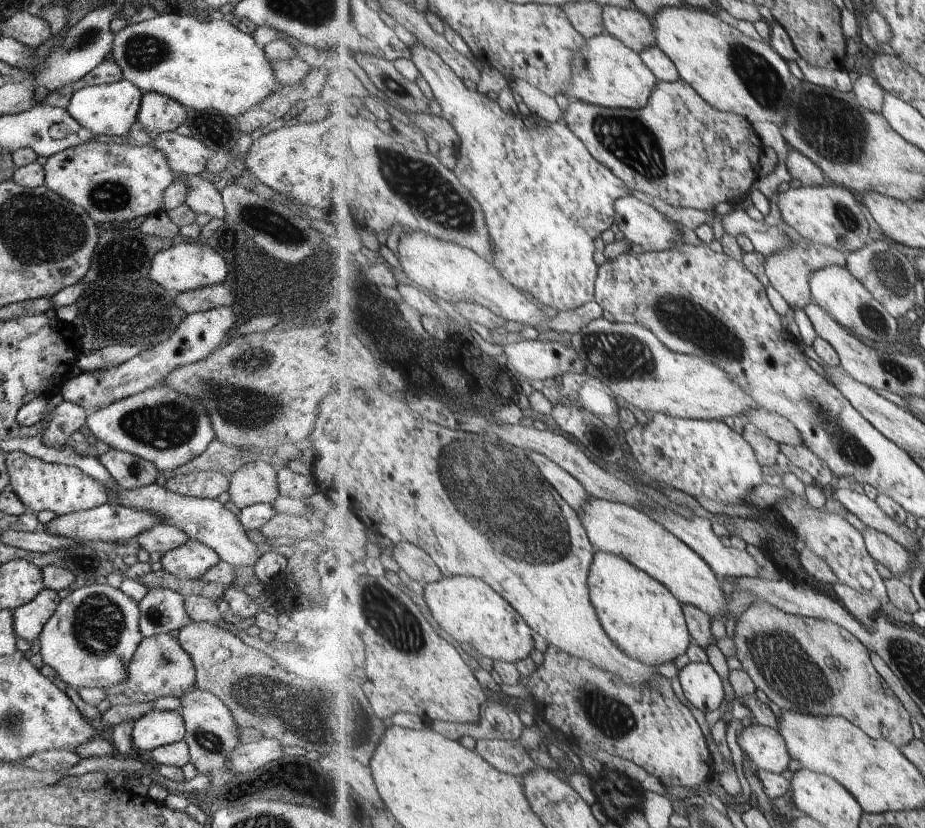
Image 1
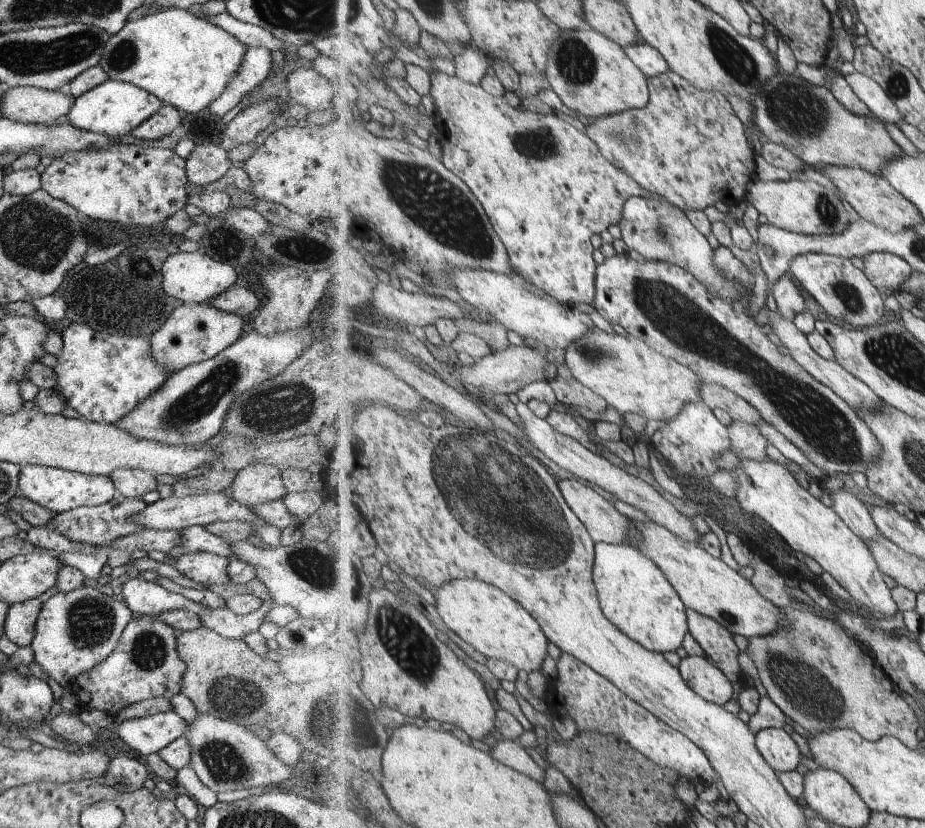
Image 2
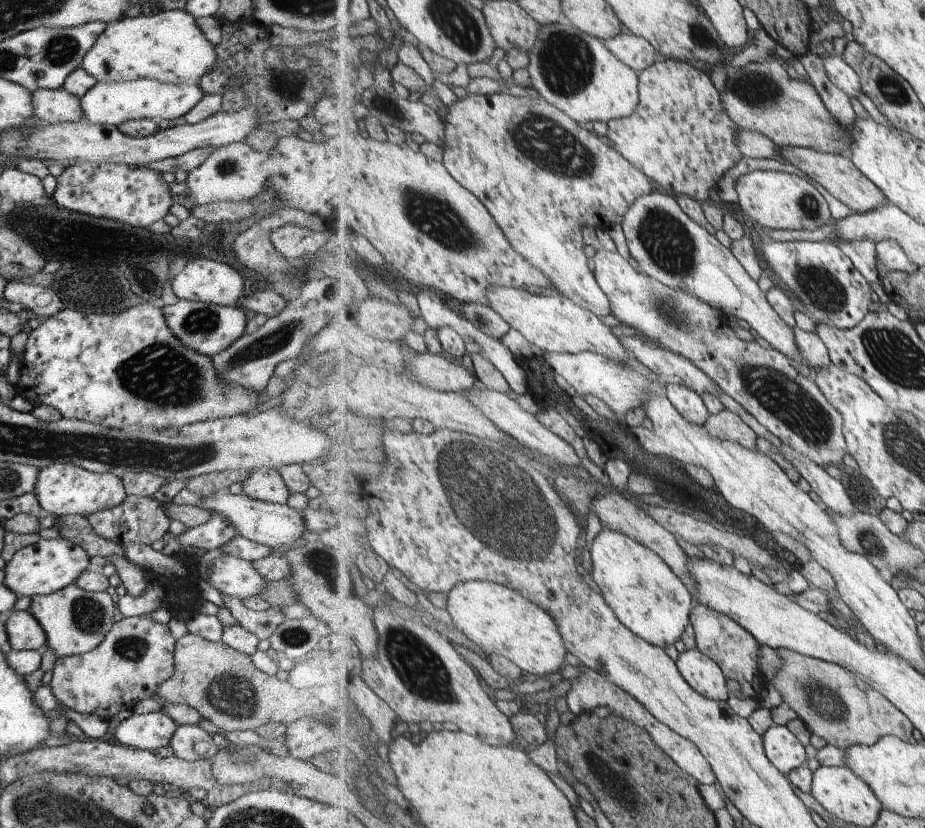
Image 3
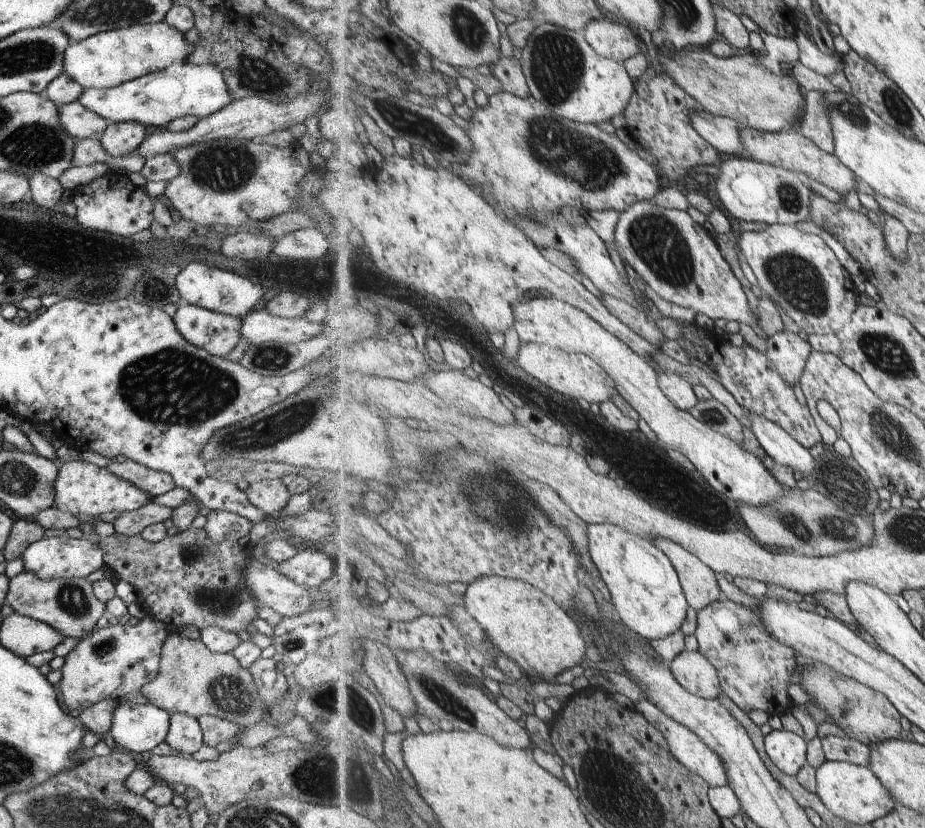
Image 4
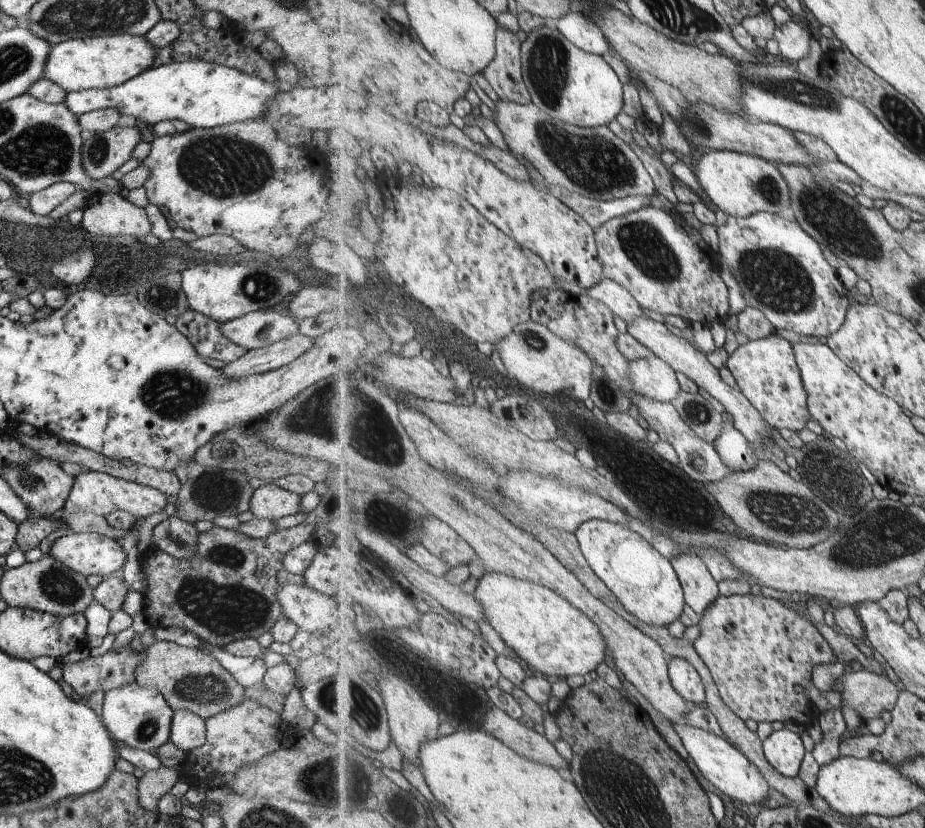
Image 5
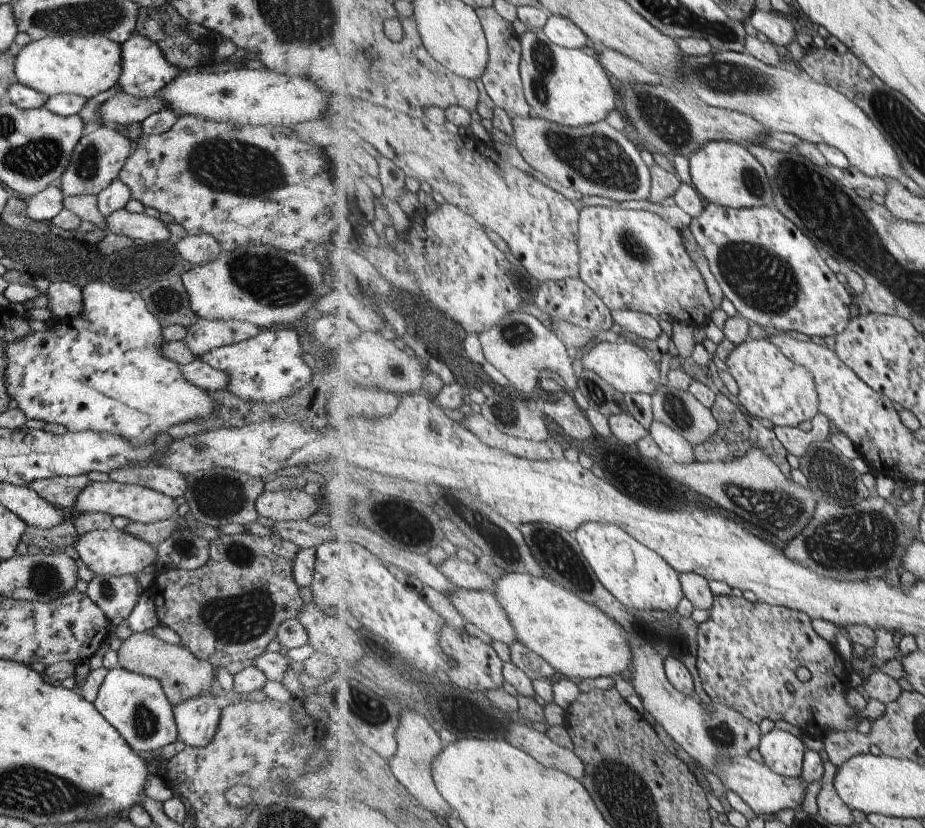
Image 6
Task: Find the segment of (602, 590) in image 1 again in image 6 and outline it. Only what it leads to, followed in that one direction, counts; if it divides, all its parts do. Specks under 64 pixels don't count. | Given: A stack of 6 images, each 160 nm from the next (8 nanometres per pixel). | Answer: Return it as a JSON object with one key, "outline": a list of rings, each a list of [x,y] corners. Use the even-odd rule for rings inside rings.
{"outline":[[[585,522],[574,535],[590,567],[607,590],[626,607],[645,611],[666,610],[669,614],[677,612],[685,597],[680,573],[657,551],[651,550],[618,525],[609,523]]]}

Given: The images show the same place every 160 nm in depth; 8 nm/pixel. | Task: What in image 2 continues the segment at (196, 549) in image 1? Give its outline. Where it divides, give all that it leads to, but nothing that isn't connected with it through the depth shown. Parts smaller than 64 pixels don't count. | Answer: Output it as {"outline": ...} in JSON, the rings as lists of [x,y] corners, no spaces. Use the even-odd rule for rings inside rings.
{"outline":[[[203,551],[183,553],[174,558],[173,566],[179,574],[183,574],[199,584],[225,584],[227,578],[225,567],[228,560],[215,553]]]}

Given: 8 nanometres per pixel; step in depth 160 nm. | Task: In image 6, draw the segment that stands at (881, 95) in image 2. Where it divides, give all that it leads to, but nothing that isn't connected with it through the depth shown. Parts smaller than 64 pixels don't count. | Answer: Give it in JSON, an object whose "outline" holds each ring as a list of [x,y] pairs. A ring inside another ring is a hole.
{"outline":[[[755,10],[747,19],[777,46],[786,48],[795,41],[795,36],[797,36],[791,18],[785,14],[777,14],[777,11],[762,12],[761,10]]]}

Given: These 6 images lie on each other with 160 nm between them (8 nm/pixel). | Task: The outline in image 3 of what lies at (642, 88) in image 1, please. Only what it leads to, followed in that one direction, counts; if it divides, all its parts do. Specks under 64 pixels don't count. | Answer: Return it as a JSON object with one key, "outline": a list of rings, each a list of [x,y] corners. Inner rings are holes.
{"outline":[[[568,21],[543,26],[540,38],[529,56],[528,69],[539,96],[565,111],[580,124],[588,120],[608,123],[615,119],[628,117],[640,105],[638,72],[617,58],[603,39],[587,34]]]}

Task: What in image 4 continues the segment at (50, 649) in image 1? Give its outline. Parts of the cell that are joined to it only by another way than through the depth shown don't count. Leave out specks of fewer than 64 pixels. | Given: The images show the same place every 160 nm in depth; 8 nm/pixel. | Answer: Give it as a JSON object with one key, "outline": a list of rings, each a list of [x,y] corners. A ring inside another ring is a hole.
{"outline":[[[21,571],[8,579],[5,595],[8,604],[15,613],[25,615],[54,628],[63,638],[81,640],[94,630],[96,622],[104,613],[104,602],[98,601],[92,591],[92,584],[82,578],[52,579],[39,581],[34,574]]]}

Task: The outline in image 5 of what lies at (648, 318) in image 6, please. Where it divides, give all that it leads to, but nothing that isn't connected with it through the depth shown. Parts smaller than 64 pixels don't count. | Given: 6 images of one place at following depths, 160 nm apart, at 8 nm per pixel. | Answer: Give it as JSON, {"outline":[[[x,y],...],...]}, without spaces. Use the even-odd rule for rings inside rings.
{"outline":[[[604,278],[599,284],[595,284],[591,288],[557,280],[557,288],[555,289],[563,289],[577,295],[585,294],[586,297],[598,299],[626,324],[629,324],[635,317],[644,315],[643,310],[641,310],[642,306],[637,302],[633,293],[609,278]]]}

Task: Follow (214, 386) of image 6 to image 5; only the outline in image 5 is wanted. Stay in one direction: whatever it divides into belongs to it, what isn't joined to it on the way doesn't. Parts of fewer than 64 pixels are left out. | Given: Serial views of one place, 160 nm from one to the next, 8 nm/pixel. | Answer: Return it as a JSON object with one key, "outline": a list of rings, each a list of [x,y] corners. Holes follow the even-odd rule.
{"outline":[[[297,332],[297,334],[281,339],[276,343],[258,349],[249,349],[237,360],[222,367],[222,373],[228,377],[239,378],[253,373],[266,373],[278,369],[309,350],[314,344],[314,340],[315,338]]]}

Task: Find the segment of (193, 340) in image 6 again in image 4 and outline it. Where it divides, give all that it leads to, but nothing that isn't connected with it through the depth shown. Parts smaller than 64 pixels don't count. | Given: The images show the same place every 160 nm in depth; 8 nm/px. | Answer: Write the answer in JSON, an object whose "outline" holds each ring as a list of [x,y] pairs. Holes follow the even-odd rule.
{"outline":[[[265,310],[251,312],[240,327],[240,338],[251,345],[259,343],[295,344],[308,341],[324,328],[323,322],[312,323],[301,317],[285,319]]]}

